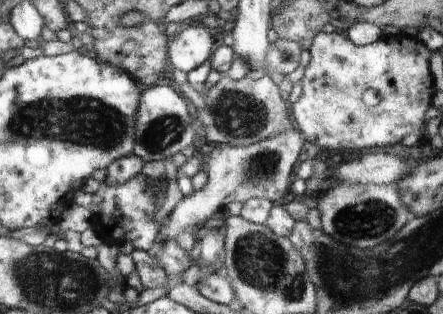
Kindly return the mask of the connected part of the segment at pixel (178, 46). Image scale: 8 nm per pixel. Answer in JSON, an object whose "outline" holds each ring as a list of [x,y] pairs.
{"outline":[[[189,23],[183,32],[172,37],[167,49],[167,60],[170,70],[191,72],[210,59],[214,46],[213,32],[203,24]]]}

